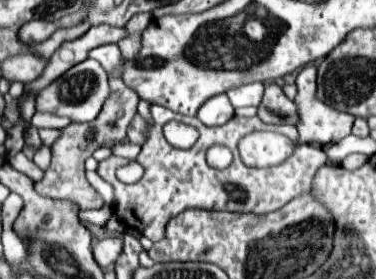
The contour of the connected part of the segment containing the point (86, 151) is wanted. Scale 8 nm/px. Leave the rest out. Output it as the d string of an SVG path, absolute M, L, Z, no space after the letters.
M111 75L109 77L109 85L111 85L111 101L107 101L107 105L103 105L99 117L95 121L89 121L87 125L67 125L59 139L51 145L51 165L45 171L43 181L35 183L35 191L43 197L49 199L67 199L79 205L79 209L97 209L101 207L101 199L95 193L95 189L91 187L91 183L85 177L85 169L83 163L87 157L93 155L95 149L103 147L103 145L113 145L113 143L121 143L125 141L125 131L131 123L131 119L137 113L137 103L139 103L139 95L135 95L135 91L131 87L127 87L123 83L123 79L119 75Z

